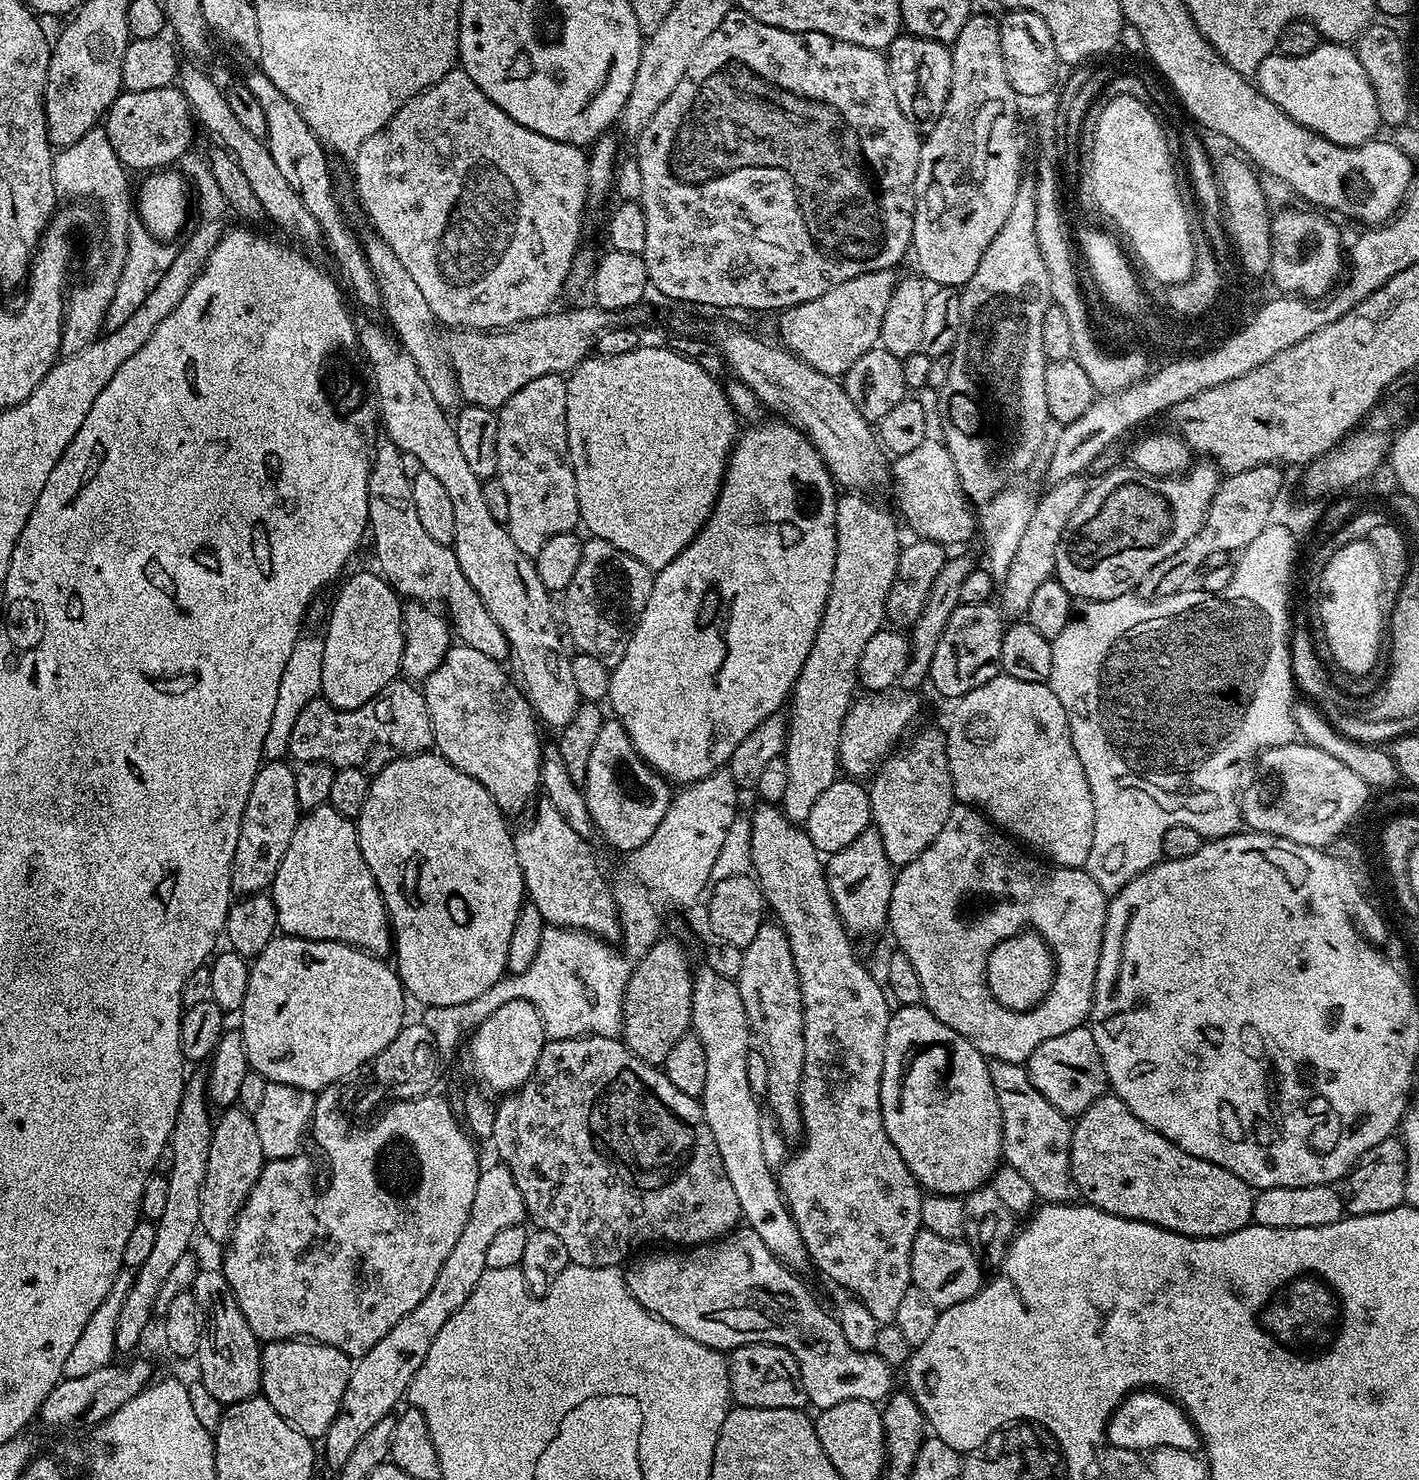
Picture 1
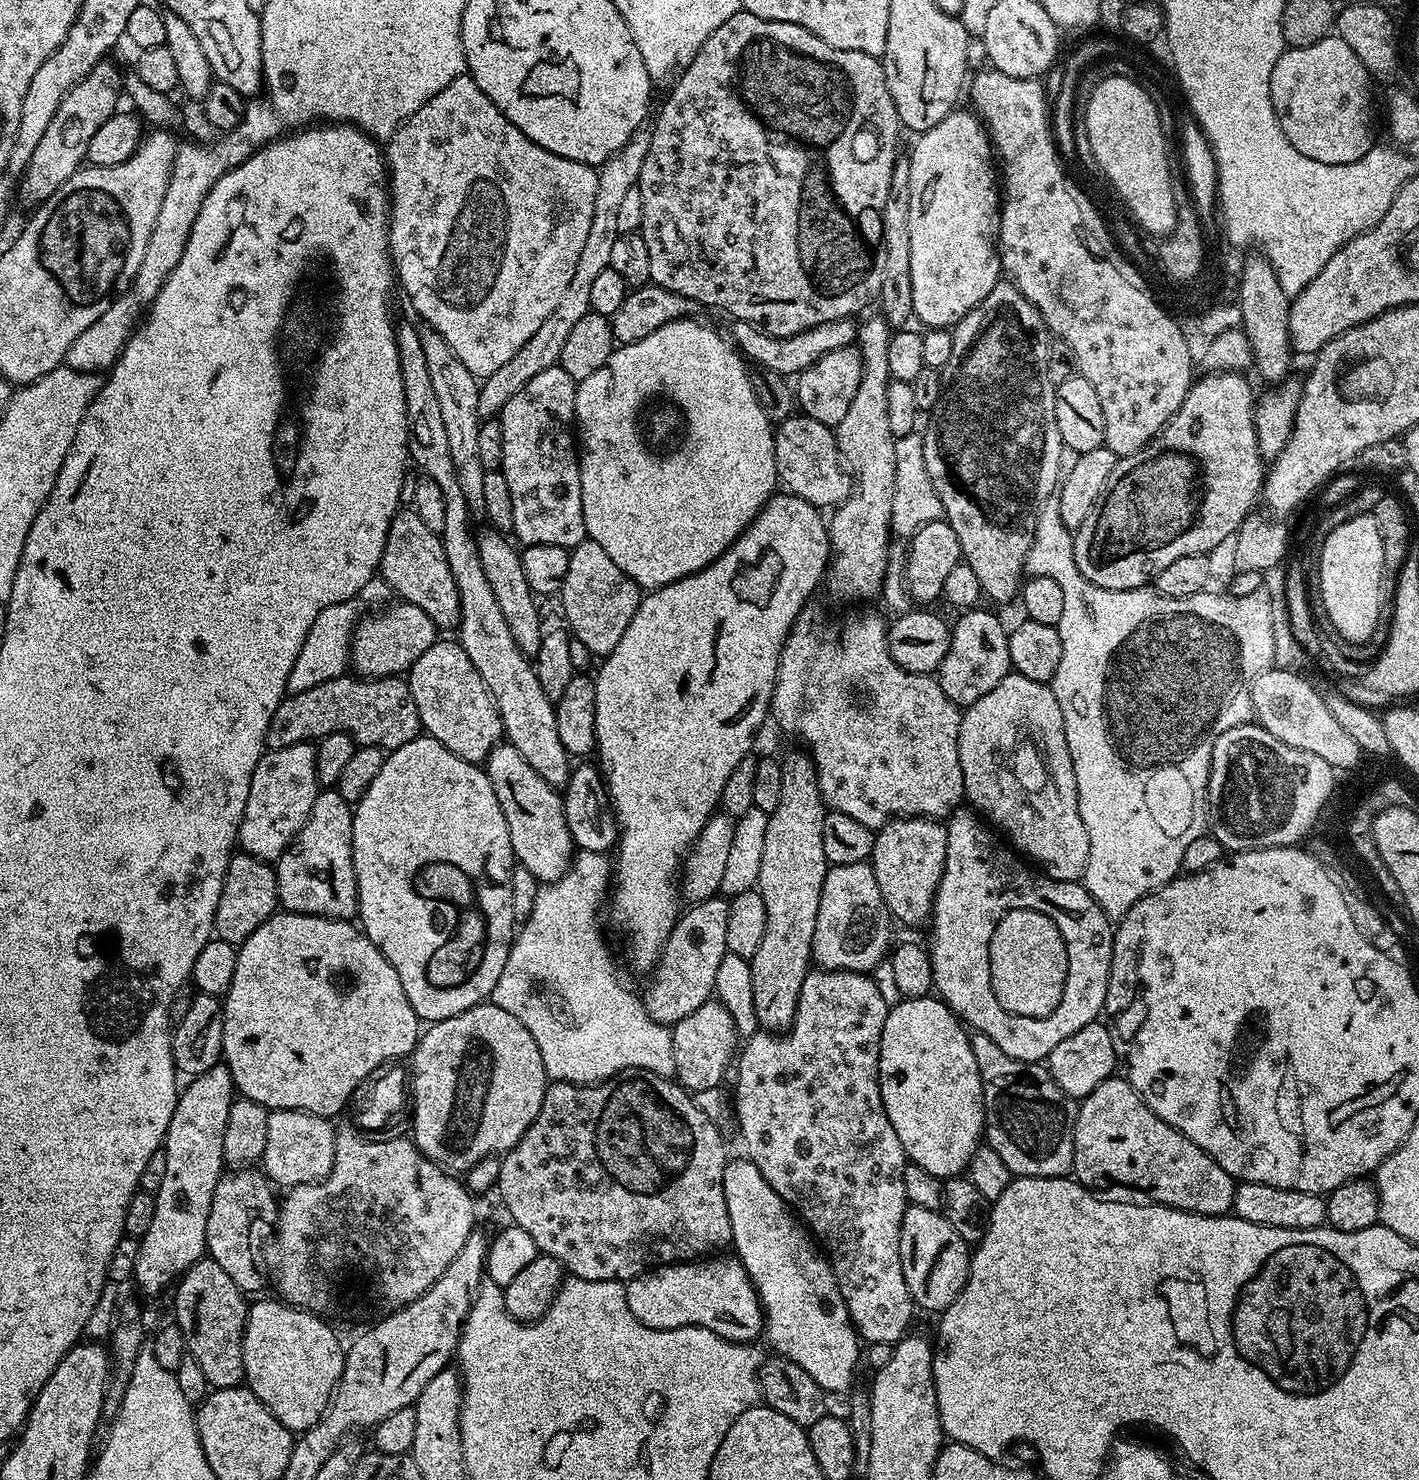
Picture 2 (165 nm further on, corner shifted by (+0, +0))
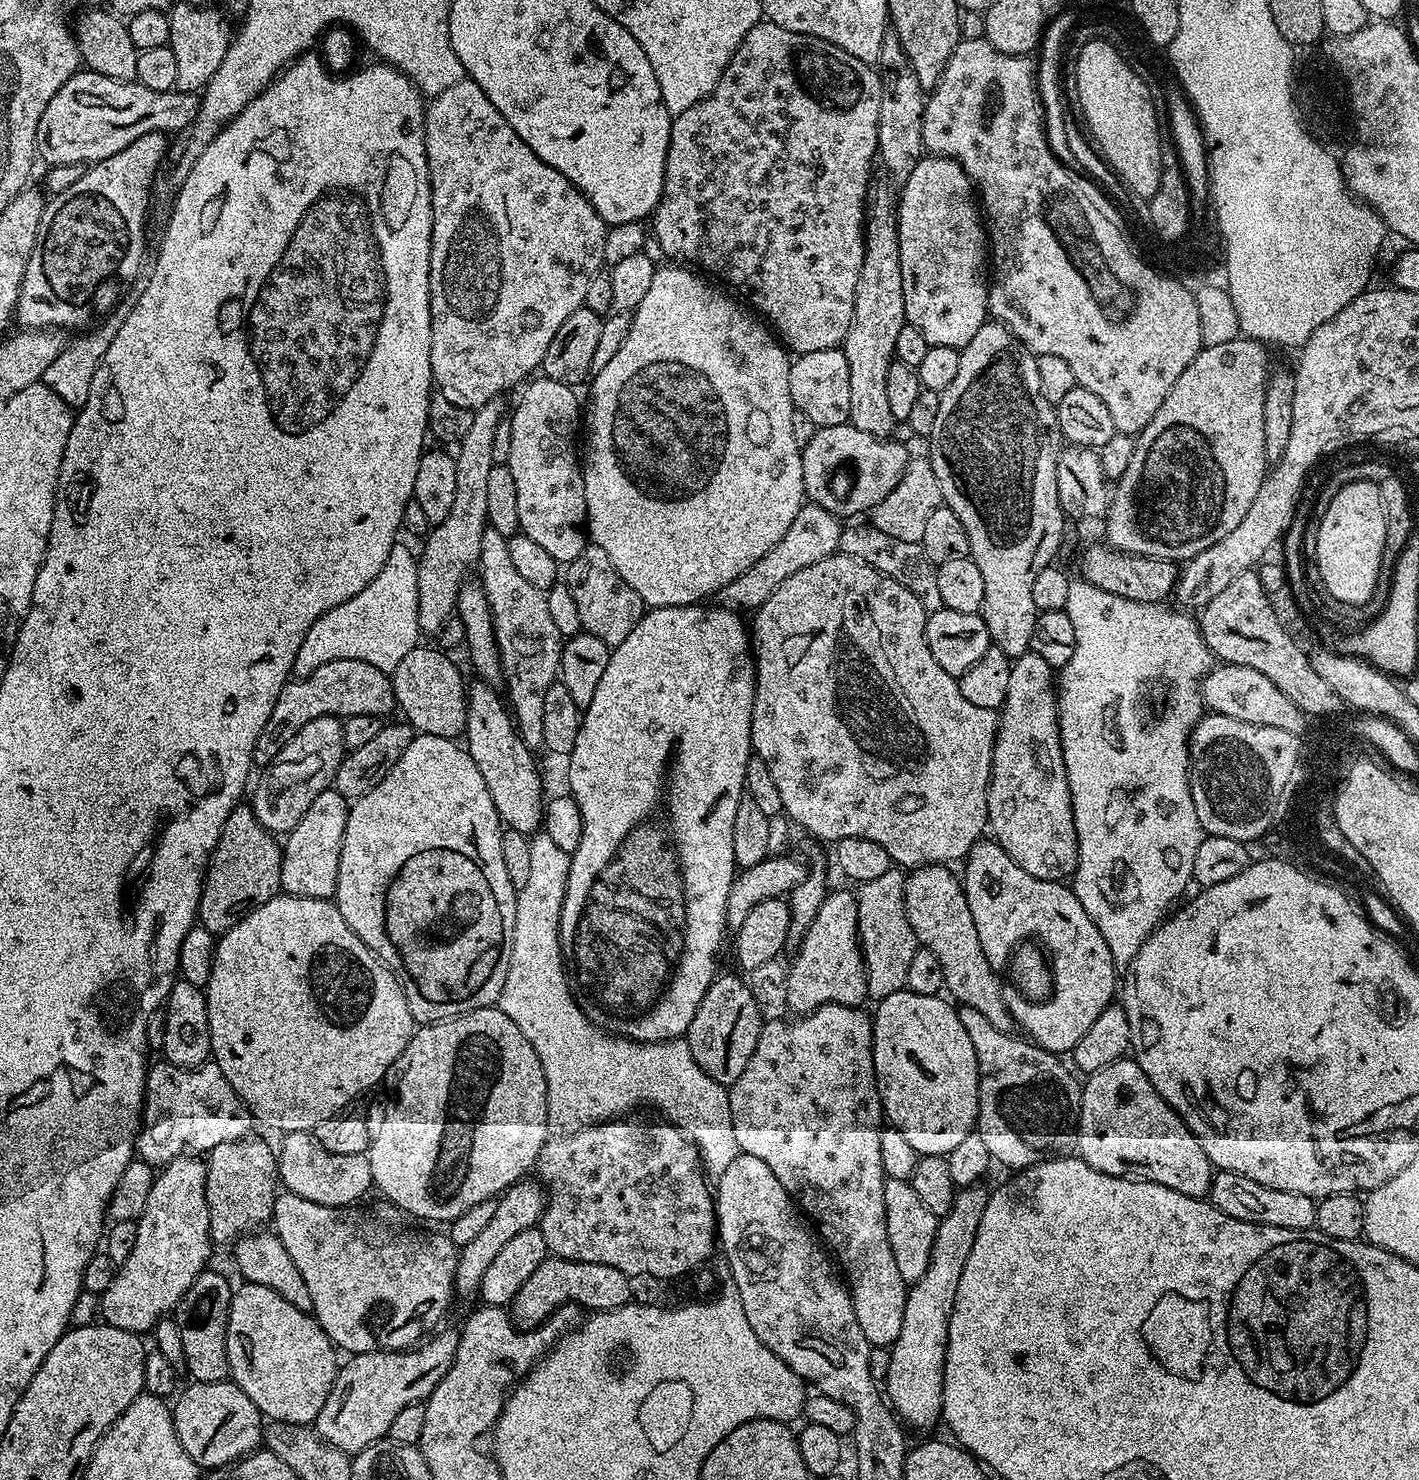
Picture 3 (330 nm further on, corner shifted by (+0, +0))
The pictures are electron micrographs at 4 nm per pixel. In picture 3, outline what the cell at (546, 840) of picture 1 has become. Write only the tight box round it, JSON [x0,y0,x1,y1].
[463,678,546,834]

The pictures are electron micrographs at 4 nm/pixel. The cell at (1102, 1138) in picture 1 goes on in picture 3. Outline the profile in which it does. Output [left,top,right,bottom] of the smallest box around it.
[1078,1058,1214,1198]

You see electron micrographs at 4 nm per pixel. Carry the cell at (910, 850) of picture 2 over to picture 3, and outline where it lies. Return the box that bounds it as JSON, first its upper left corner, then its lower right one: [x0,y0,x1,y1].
[904,864,1014,1033]

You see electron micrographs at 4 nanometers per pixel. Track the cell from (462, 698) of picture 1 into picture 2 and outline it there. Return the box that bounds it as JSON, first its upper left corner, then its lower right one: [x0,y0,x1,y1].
[406,639,504,765]

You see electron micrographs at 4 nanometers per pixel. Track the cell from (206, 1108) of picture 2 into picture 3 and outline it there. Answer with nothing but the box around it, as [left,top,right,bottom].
[98,1155,214,1334]

